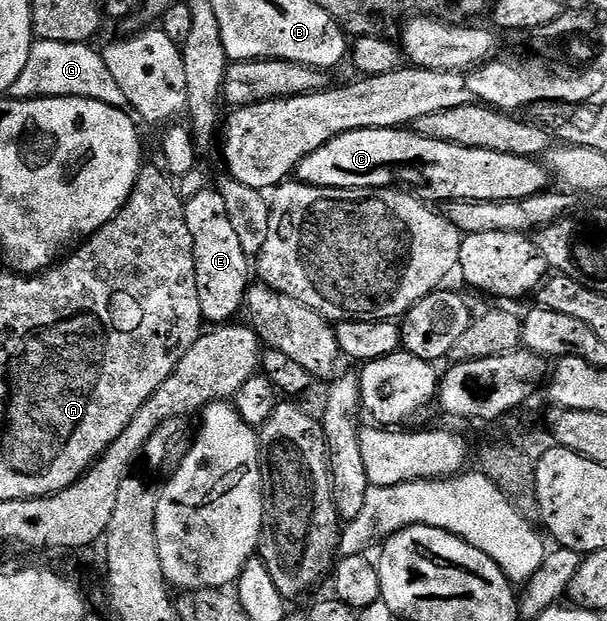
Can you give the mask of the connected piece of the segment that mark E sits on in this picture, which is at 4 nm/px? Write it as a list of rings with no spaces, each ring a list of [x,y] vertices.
[[[214,188],[200,190],[192,198],[185,201],[184,213],[186,214],[187,226],[190,229],[191,238],[194,239],[194,252],[196,264],[196,277],[198,278],[199,305],[207,323],[219,326],[231,321],[236,311],[241,311],[247,299],[247,293],[252,278],[250,278],[250,256],[244,252],[244,248],[233,229],[227,214],[225,198]]]

